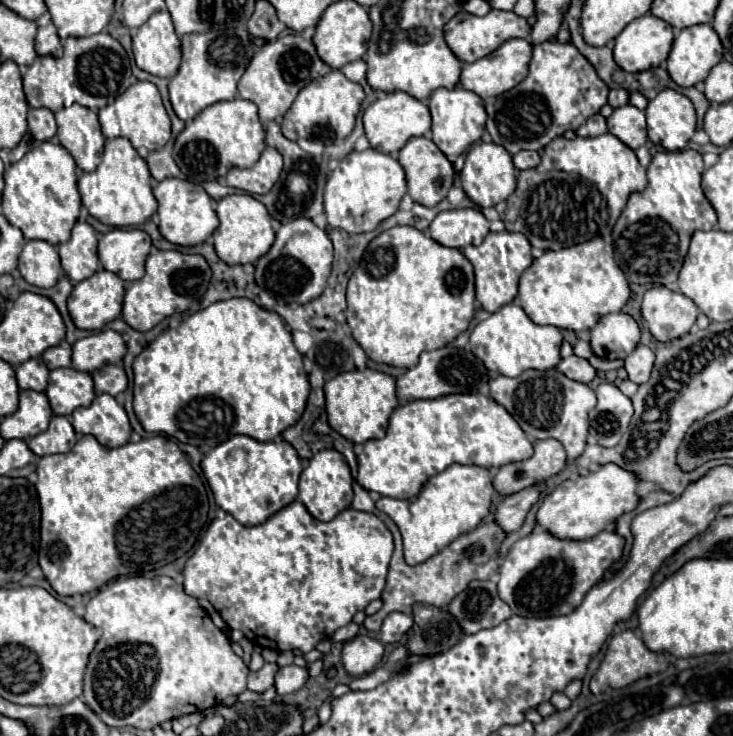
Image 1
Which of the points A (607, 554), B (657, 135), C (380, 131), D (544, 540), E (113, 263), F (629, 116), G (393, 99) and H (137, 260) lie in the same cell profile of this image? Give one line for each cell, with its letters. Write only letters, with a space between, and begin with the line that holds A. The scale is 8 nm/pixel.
A D
B
C G
E H
F

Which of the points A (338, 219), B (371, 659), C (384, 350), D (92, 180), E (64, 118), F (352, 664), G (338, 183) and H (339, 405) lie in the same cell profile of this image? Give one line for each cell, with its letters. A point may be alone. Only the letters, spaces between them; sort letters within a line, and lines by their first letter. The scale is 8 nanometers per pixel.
A G
B F
C
D
E
H

